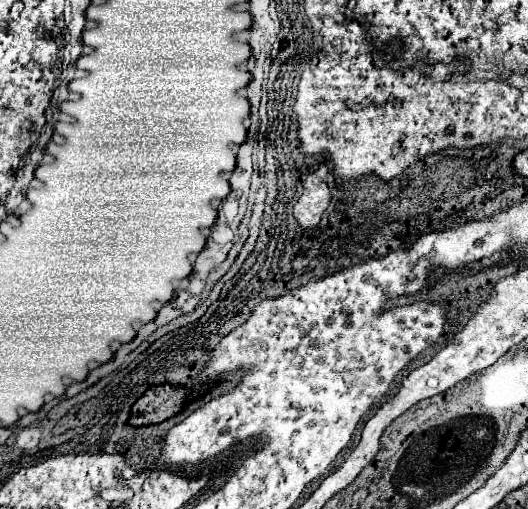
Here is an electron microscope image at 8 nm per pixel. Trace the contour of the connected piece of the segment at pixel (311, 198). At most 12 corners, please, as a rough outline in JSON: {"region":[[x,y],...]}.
{"region":[[326,164],[308,174],[294,219],[302,229],[318,225],[330,203]]}

